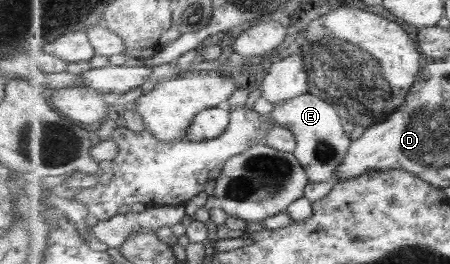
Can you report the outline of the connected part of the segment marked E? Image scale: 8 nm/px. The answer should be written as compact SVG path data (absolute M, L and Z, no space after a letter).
M308 91L294 99L287 99L273 105L272 111L268 112L267 116L277 121L278 125L294 132L297 148L293 154L300 160L302 167L307 170L309 181L324 183L335 175L353 142L344 131L344 123L348 120L344 118L335 104Z

